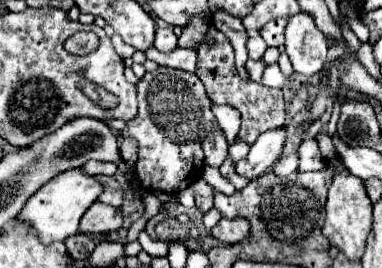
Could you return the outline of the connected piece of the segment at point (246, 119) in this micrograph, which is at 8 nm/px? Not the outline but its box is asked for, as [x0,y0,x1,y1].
[197,28,285,144]

